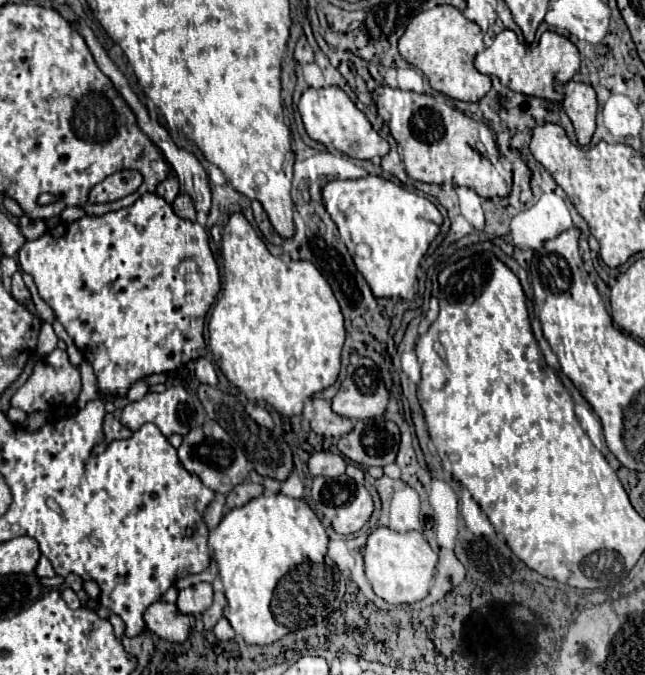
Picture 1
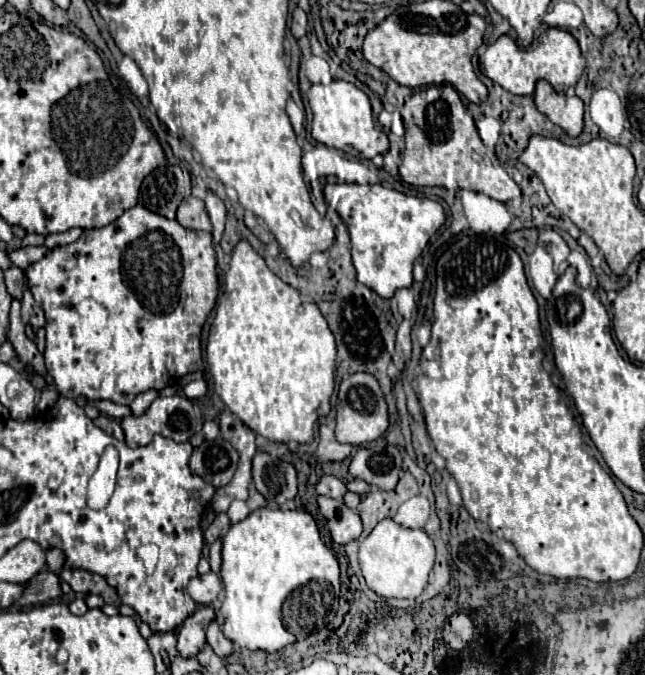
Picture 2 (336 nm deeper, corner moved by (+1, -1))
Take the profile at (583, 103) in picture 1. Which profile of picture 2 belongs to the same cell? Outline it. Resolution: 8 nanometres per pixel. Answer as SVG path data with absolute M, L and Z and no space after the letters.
M544 80L536 84L534 90L536 108L556 126L560 126L568 136L578 136L582 132L582 116L584 102L578 96L566 96L552 90L552 86Z

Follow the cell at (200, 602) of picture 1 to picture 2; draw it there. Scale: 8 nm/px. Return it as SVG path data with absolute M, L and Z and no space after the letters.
M208 572L204 576L196 576L188 582L188 594L196 604L210 606L222 590L222 578L214 572Z

